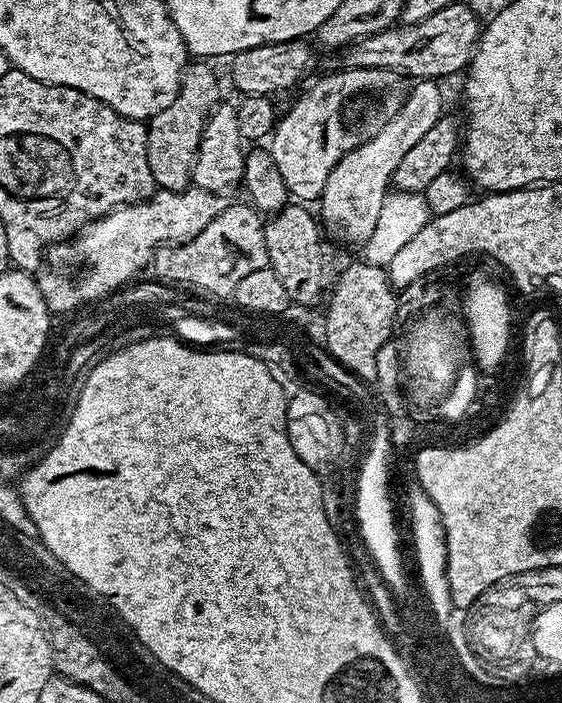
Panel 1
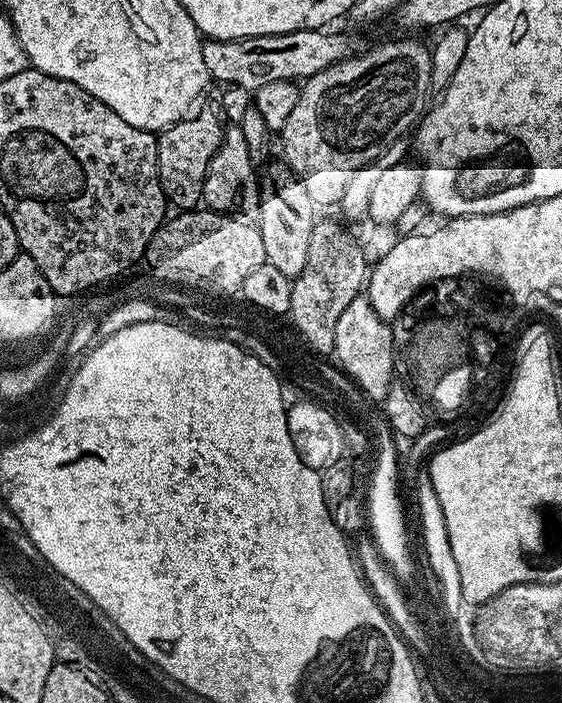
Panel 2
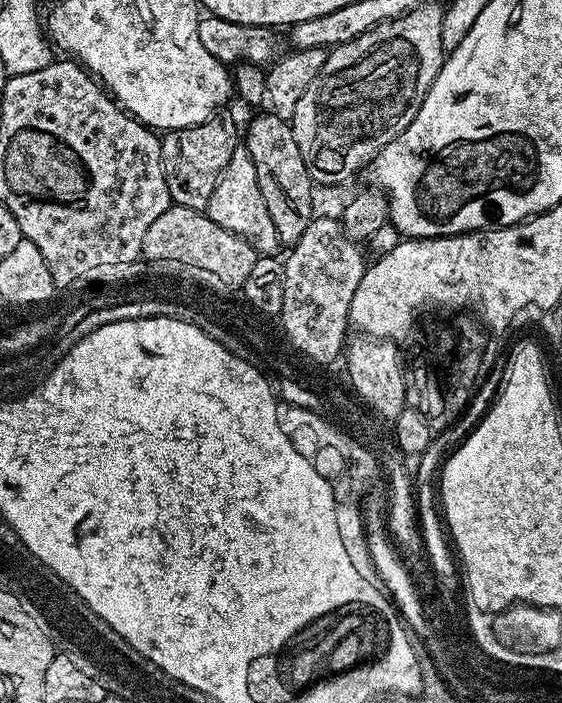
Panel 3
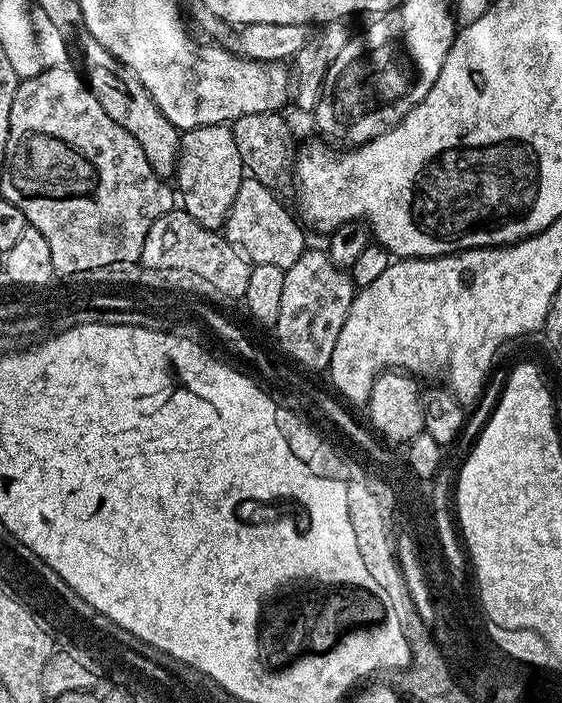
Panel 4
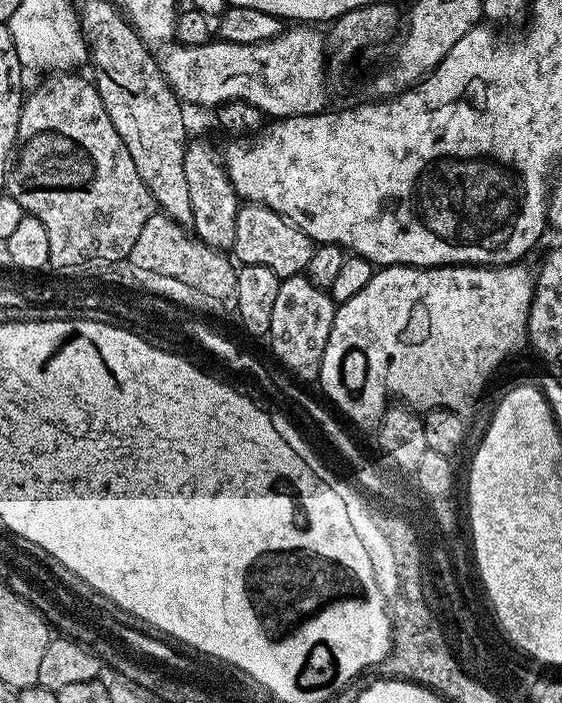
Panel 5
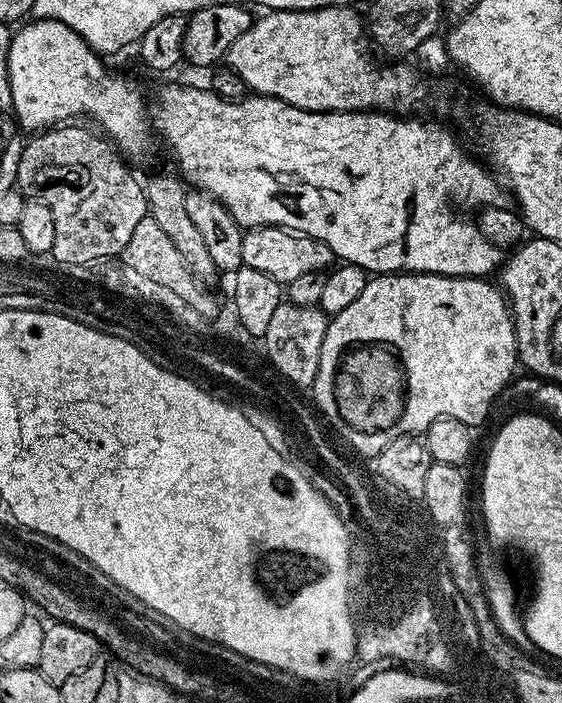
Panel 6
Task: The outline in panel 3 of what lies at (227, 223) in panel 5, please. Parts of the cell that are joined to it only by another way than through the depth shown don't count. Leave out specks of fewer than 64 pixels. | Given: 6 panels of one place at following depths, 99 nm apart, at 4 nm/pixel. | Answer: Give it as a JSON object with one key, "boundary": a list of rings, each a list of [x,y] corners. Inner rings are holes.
{"boundary":[[[219,119],[207,120],[205,124],[196,124],[192,128],[177,128],[163,133],[160,153],[164,159],[164,173],[166,174],[166,186],[172,195],[173,204],[181,204],[187,208],[193,208],[204,212],[210,202],[210,194],[214,194],[214,186],[218,186],[218,180],[226,164],[234,154],[238,146],[238,132],[230,121],[224,120],[219,124]]]}

